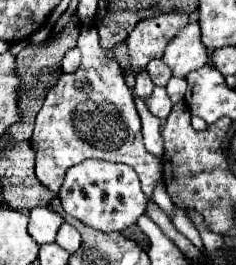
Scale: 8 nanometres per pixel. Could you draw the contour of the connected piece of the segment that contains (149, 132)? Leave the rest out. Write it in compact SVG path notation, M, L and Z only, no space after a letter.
M135 95L135 105L137 105L137 111L139 111L141 123L143 123L143 143L145 143L145 149L151 151L155 157L161 157L163 155L161 119L157 119L155 115L151 115L149 109L145 107L145 103L137 99L137 95Z

